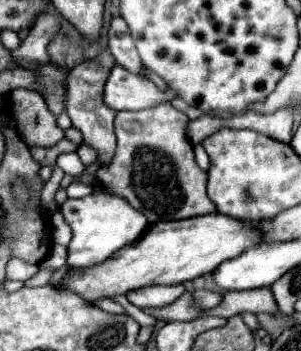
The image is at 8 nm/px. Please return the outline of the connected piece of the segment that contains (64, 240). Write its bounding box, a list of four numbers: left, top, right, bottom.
[51,210,71,247]

